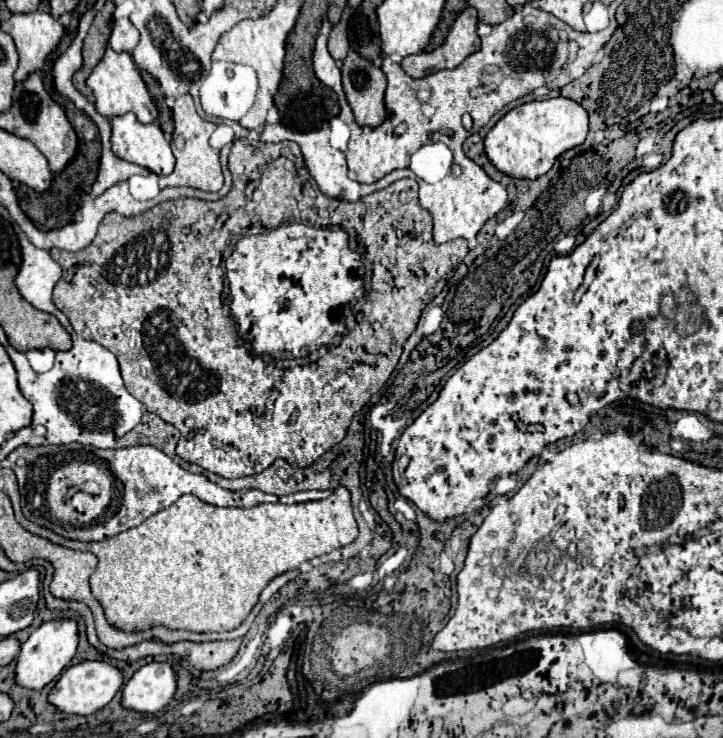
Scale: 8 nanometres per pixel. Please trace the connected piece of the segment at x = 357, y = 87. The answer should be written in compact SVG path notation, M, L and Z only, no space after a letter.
M350 52L342 62L342 86L354 118L360 126L378 126L386 118L384 90L386 76L358 52Z

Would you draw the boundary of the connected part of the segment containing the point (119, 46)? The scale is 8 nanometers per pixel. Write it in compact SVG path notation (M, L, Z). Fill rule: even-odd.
M120 18L112 22L112 30L110 30L110 48L116 52L132 52L134 46L138 44L138 30L134 28L134 24L128 18Z

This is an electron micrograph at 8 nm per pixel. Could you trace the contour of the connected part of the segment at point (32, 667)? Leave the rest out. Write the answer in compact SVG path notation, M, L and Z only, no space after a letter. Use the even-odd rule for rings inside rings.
M72 618L64 620L50 620L36 628L30 638L22 644L16 664L16 682L30 690L42 690L48 682L56 680L62 670L70 664L78 648L78 624Z

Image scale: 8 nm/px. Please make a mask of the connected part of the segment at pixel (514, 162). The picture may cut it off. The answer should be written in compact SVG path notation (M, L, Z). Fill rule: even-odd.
M556 96L548 100L534 100L512 108L486 134L486 156L504 174L514 178L538 178L546 174L556 158L584 142L588 134L588 112L574 100Z

